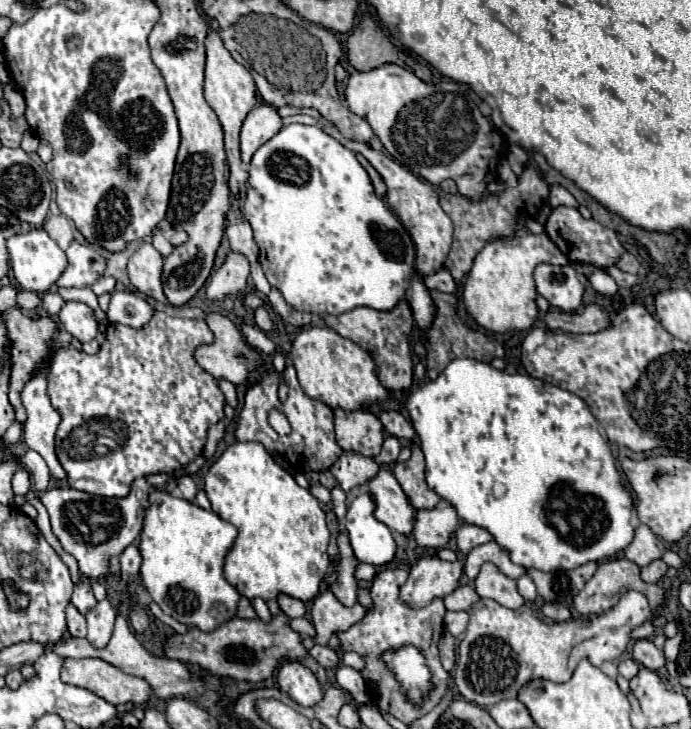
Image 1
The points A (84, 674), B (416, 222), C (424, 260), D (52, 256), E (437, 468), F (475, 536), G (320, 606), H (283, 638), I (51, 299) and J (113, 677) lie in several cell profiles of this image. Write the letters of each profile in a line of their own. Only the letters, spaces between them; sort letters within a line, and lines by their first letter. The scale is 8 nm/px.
A J
B C
D
E
F
G
H
I

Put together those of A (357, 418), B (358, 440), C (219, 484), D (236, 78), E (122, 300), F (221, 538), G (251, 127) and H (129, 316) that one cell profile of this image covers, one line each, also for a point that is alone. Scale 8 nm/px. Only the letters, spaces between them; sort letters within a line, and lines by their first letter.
A B
C
D
E H
F
G

